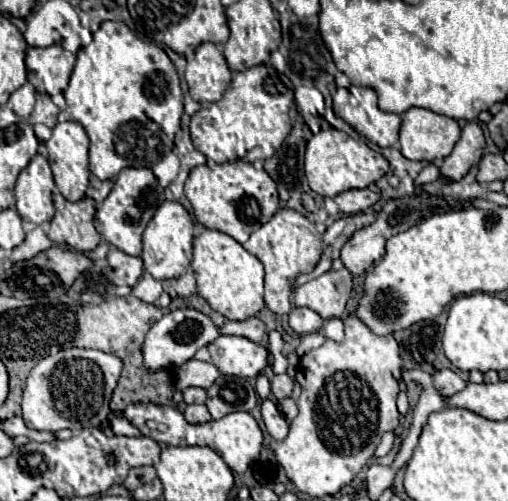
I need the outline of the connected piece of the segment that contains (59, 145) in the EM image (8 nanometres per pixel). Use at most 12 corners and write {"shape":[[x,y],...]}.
{"shape":[[61,122],[45,142],[61,194],[75,202],[89,185],[89,137]]}

